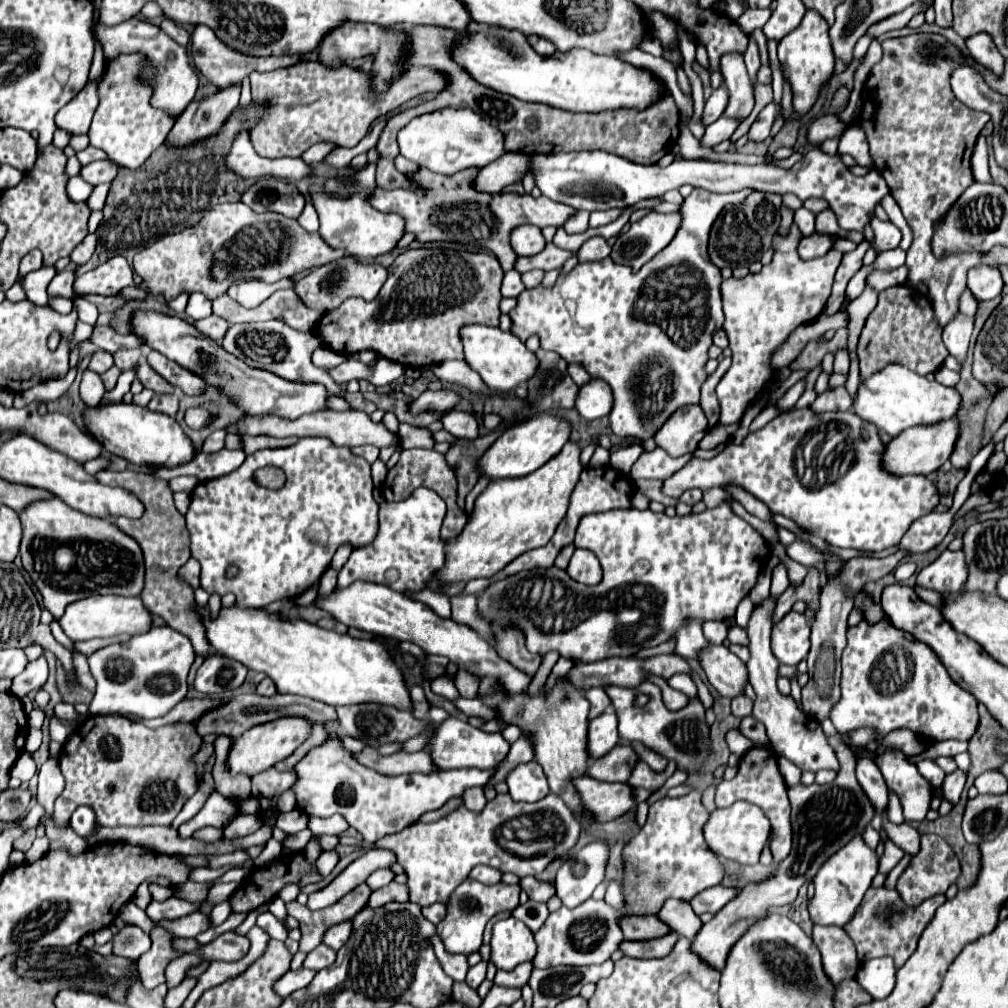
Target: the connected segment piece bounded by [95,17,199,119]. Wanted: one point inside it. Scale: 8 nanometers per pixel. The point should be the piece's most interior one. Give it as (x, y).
(168, 67)

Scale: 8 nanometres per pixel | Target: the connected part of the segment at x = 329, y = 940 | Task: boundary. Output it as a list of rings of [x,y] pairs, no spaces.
[[[343,921],[339,925],[333,925],[333,927],[329,927],[329,933],[325,933],[323,943],[329,945],[331,949],[339,951],[347,943],[347,939],[351,935],[351,929],[353,929],[353,921]]]

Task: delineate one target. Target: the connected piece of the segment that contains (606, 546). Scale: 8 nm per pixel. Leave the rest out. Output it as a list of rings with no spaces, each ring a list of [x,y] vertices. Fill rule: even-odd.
[[[721,503],[719,507],[715,509],[705,509],[703,513],[689,513],[689,515],[675,515],[675,517],[667,517],[665,513],[653,513],[653,511],[639,511],[639,509],[613,509],[613,511],[605,511],[605,513],[593,513],[589,517],[583,517],[579,527],[577,527],[577,535],[575,535],[575,549],[589,549],[593,551],[599,561],[601,561],[601,567],[603,567],[603,581],[595,587],[589,589],[589,593],[575,593],[575,595],[563,595],[567,597],[567,603],[559,605],[551,617],[551,621],[545,621],[545,615],[547,611],[551,611],[551,601],[547,601],[543,607],[537,605],[535,611],[531,611],[531,605],[529,601],[525,603],[525,599],[529,599],[529,593],[531,593],[531,585],[527,583],[529,579],[533,579],[531,573],[517,573],[517,575],[511,575],[511,577],[505,577],[497,583],[491,583],[485,593],[479,597],[479,611],[485,619],[489,621],[497,621],[499,625],[519,625],[525,635],[527,635],[527,649],[529,651],[537,651],[541,655],[545,655],[547,651],[559,651],[559,655],[567,657],[567,659],[579,659],[581,663],[593,663],[593,661],[601,661],[605,657],[613,657],[613,655],[619,655],[619,657],[629,657],[629,655],[635,655],[637,651],[641,651],[643,647],[657,647],[669,639],[676,639],[675,641],[675,653],[681,655],[681,657],[687,657],[687,659],[697,659],[697,649],[701,649],[701,645],[709,645],[707,639],[703,634],[703,623],[705,621],[725,621],[729,617],[735,615],[735,609],[739,605],[739,601],[753,589],[753,585],[757,583],[757,575],[759,571],[763,569],[765,565],[765,557],[771,553],[771,547],[769,543],[763,539],[761,533],[757,533],[747,521],[743,521],[741,517],[737,517],[729,503]],[[543,623],[551,623],[551,629],[543,629]]]

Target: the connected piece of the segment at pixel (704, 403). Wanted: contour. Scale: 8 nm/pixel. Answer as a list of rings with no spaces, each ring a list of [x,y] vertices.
[[[725,357],[717,371],[711,373],[707,377],[707,381],[703,383],[703,389],[701,389],[701,409],[705,411],[707,419],[709,419],[709,427],[717,425],[719,423],[719,401],[717,401],[717,395],[715,395],[715,387],[719,383],[719,379],[725,375],[725,371],[731,366],[732,359],[731,357]]]

